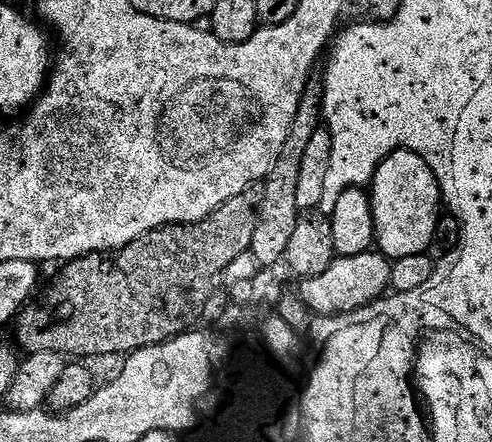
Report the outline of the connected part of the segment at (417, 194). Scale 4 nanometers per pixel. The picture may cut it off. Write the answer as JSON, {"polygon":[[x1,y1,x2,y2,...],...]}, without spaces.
{"polygon":[[407,150,392,152,376,168,368,193,374,213,376,246,387,258,393,260,425,254,433,247,440,207,443,205,438,179,424,159]]}

